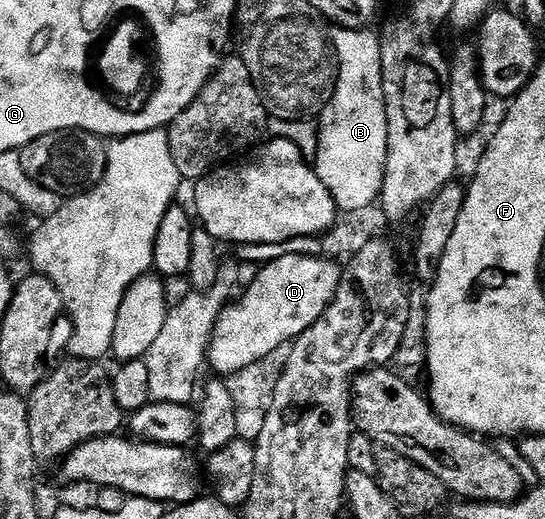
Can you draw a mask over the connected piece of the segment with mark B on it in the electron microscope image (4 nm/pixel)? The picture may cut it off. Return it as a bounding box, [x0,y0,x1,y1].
[316,28,388,214]

